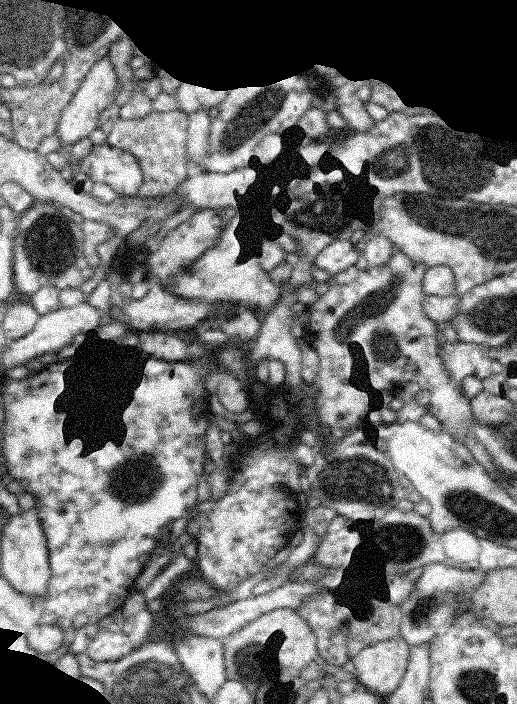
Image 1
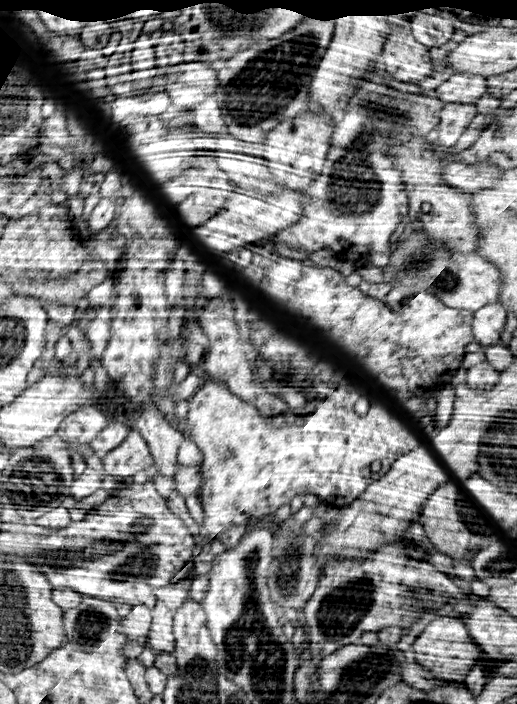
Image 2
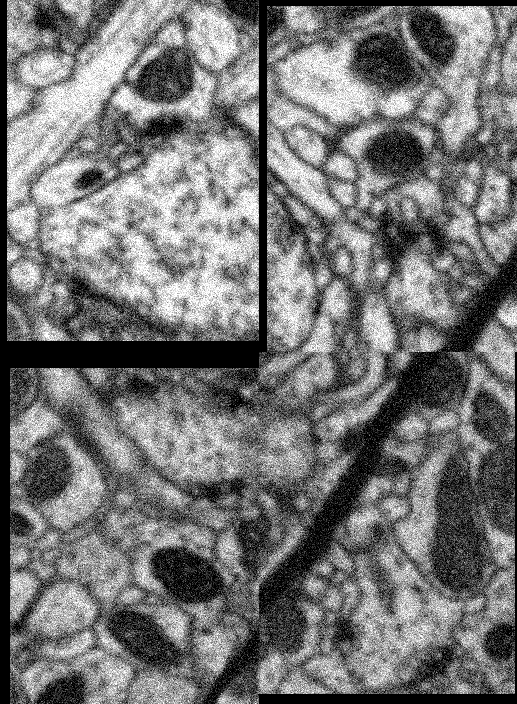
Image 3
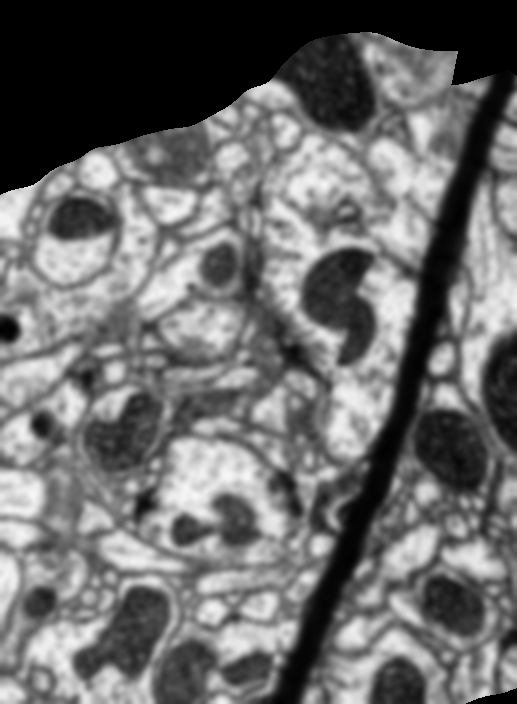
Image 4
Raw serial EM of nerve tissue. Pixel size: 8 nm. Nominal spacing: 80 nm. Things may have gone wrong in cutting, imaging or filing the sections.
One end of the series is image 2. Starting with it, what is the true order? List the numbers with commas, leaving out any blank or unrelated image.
2, 3, 1, 4

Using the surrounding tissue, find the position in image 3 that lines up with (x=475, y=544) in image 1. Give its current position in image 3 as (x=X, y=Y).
(x=219, y=655)

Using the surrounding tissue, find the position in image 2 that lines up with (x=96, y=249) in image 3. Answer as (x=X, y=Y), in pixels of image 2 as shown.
(x=414, y=352)

